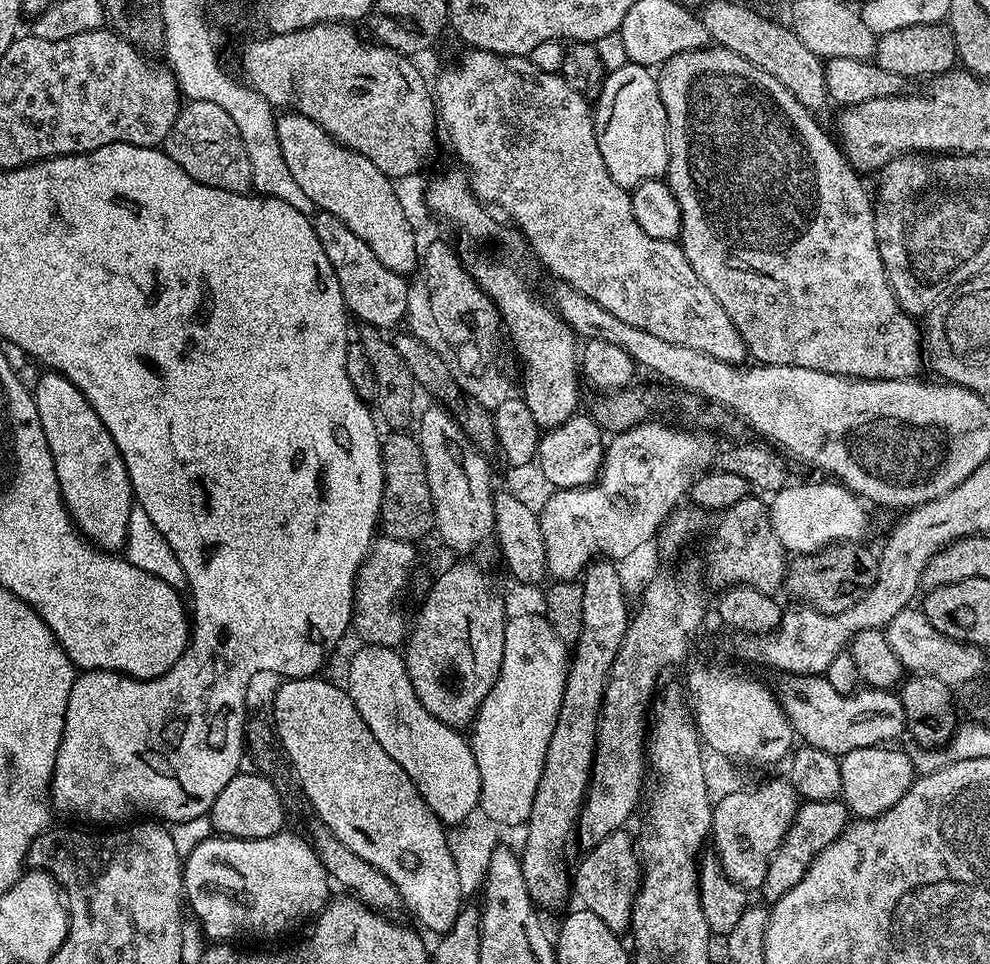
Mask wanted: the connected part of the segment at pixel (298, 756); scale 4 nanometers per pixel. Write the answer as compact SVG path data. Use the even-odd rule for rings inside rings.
M285 679L281 683L284 685L272 700L270 715L275 739L282 752L284 747L296 771L296 780L316 811L313 813L322 823L330 826L338 842L342 842L342 846L350 846L350 850L358 854L362 862L370 862L370 866L394 882L403 907L416 915L421 929L429 928L435 934L447 934L462 909L464 894L459 888L458 871L451 856L446 825L424 801L415 782L407 776L402 766L378 744L347 691L341 685L339 688L328 680L320 679Z

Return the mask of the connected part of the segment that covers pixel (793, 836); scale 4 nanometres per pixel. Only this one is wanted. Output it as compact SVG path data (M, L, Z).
M843 799L834 800L809 800L801 803L796 812L796 817L792 819L788 833L784 836L784 841L778 846L778 850L772 856L770 866L766 870L766 878L759 888L759 895L764 895L768 902L774 902L786 894L806 874L806 870L830 842L842 835L850 823L850 813L847 804Z

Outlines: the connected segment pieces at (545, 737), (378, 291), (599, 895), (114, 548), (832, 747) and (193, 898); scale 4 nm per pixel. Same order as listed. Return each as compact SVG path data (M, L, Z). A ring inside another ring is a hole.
M524 612L507 621L504 625L504 653L502 666L490 694L482 702L476 719L471 725L470 743L476 755L478 770L481 771L481 794L479 809L490 816L499 826L505 829L515 824L527 825L530 810L534 806L534 796L542 778L546 752L564 697L564 687L568 681L570 648L558 638L554 626L547 615L535 616Z
M317 211L314 216L318 242L322 242L322 250L326 258L330 258L330 266L334 266L334 274L338 278L338 286L342 290L344 305L353 317L356 316L364 326L381 330L389 330L408 312L408 284L403 275L378 262L374 250L342 222L342 218L334 218L334 214Z
M628 830L611 832L583 853L584 861L574 868L574 896L589 912L598 914L606 926L617 934L624 934L632 926L632 904L640 889L642 865L637 841Z
M51 370L34 384L38 422L46 434L46 446L53 459L54 474L73 524L95 547L116 554L124 547L127 523L134 503L132 483L110 430L98 418L87 398L61 374Z
M784 674L779 679L780 685L776 688L775 699L779 701L780 709L790 721L797 719L796 704L800 707L800 724L798 720L794 732L799 739L800 736L804 739L801 741L809 748L826 750L830 755L839 758L850 750L884 746L889 742L896 742L900 735L905 735L904 703L895 691L864 686L851 692L839 692L834 690L834 686L830 686L828 677L824 674Z
M291 830L257 840L234 839L218 834L200 841L185 857L182 871L186 904L200 919L200 928L209 936L209 941L232 942L235 936L280 936L295 920L319 913L328 903L329 874L322 866L315 848L301 836L295 836Z

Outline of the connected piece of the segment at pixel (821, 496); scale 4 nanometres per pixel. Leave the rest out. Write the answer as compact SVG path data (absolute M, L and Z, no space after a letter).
M792 482L771 497L768 517L774 526L774 534L778 534L778 542L782 542L785 553L821 552L830 544L860 542L865 539L863 536L868 532L869 509L862 503L861 497L843 484L828 483L832 484Z

